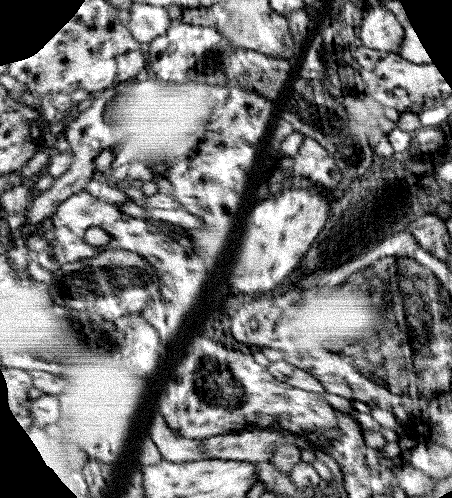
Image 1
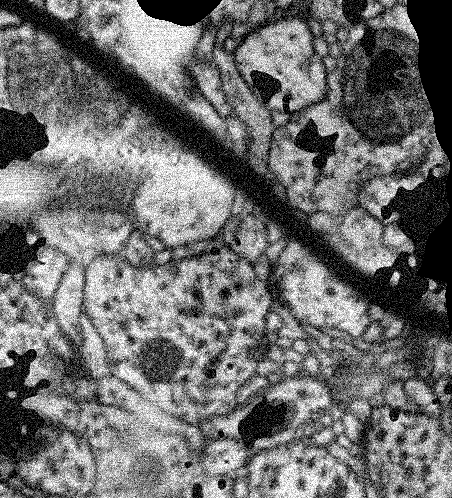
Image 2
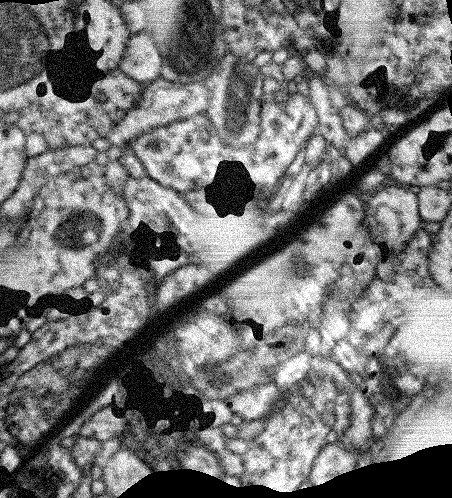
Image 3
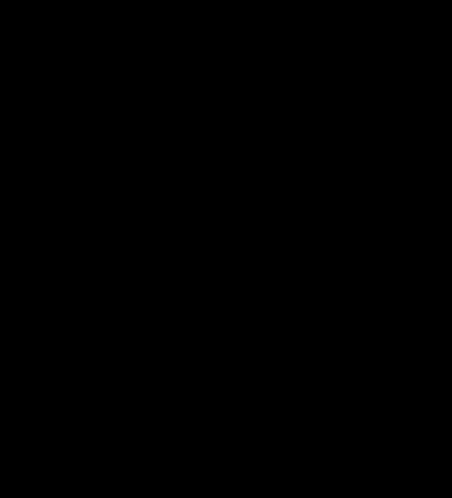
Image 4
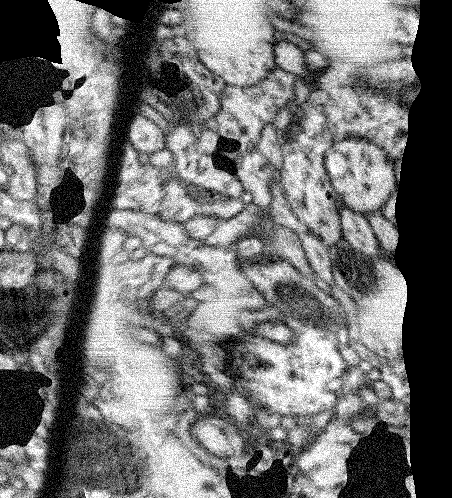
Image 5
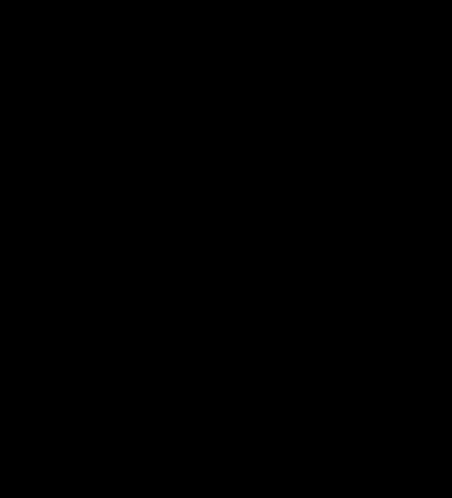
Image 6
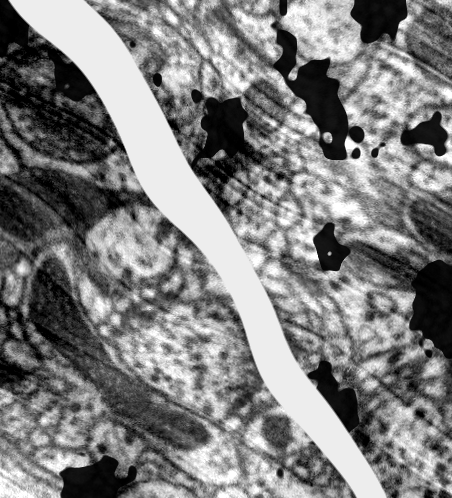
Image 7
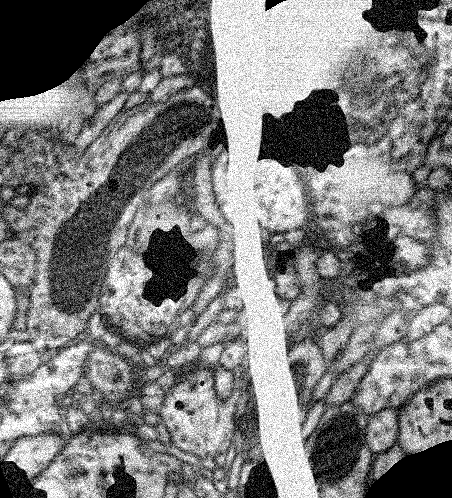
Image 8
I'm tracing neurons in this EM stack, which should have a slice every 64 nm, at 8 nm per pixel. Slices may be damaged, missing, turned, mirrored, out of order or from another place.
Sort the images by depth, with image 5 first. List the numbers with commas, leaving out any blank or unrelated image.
5, 8, 7, 1, 3, 2

